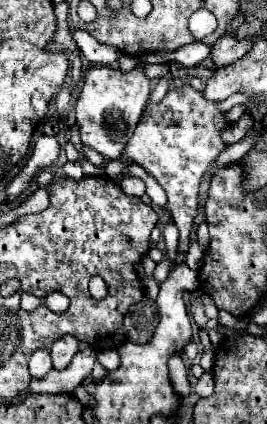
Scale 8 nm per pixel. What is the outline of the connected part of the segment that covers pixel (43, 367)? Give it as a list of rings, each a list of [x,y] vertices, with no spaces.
[[[36,350],[30,358],[30,376],[32,378],[44,378],[52,370],[50,352],[48,350]]]

